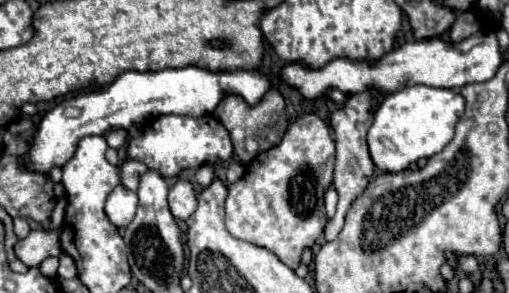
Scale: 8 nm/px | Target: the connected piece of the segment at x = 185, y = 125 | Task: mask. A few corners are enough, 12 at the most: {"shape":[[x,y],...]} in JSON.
{"shape":[[165,114],[127,144],[163,178],[231,160],[215,118]]}

